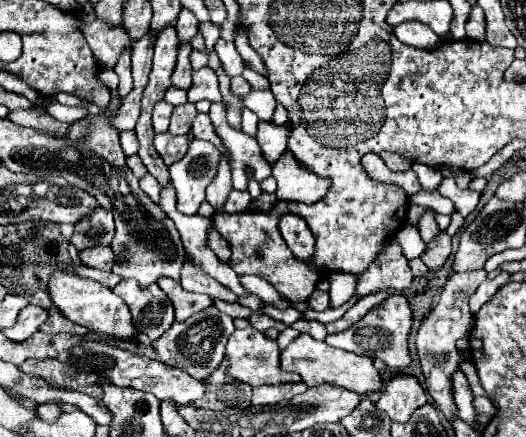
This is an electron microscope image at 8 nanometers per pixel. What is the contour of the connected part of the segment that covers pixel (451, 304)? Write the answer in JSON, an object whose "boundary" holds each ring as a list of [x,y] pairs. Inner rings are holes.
{"boundary":[[[480,269],[476,273],[452,273],[448,277],[448,281],[444,283],[444,287],[440,289],[438,301],[430,307],[430,311],[424,315],[418,335],[416,335],[416,351],[418,351],[418,359],[420,359],[420,367],[422,373],[426,377],[426,393],[434,399],[434,403],[438,405],[438,409],[452,419],[452,415],[456,413],[454,407],[454,399],[452,399],[452,373],[456,369],[460,369],[460,365],[464,361],[472,361],[470,355],[462,355],[456,349],[456,341],[462,337],[468,337],[474,325],[474,317],[470,313],[468,307],[468,299],[470,295],[476,291],[476,287],[486,279],[486,271]]]}

